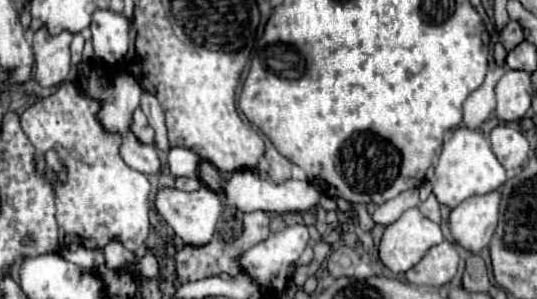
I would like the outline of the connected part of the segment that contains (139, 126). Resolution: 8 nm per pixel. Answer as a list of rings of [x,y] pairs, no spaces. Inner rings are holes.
[[[140,108],[134,110],[134,116],[132,116],[132,134],[142,142],[142,144],[154,144],[154,130],[150,128],[144,112]]]

